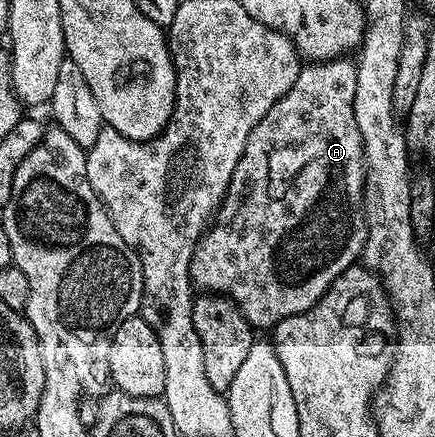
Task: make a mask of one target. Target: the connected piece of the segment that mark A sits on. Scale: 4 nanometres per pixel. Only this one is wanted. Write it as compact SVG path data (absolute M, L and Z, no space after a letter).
M338 58L309 62L302 67L300 74L295 78L295 86L263 114L259 126L251 130L247 138L247 146L243 146L243 154L239 158L239 166L231 174L229 188L225 192L225 201L217 209L215 219L205 229L204 236L195 246L195 254L191 258L189 276L193 279L194 289L205 294L228 296L241 308L241 313L254 329L272 329L273 325L283 322L283 318L291 318L295 314L303 314L325 296L335 278L343 274L343 270L354 267L362 259L367 242L367 218L365 217L365 155L363 142L359 134L359 126L355 126L355 78L357 66L352 59Z

